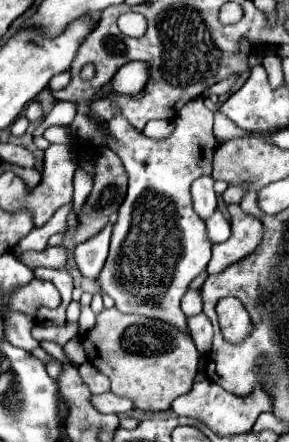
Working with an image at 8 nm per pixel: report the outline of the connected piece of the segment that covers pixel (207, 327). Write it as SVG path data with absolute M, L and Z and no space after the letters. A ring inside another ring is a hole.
M202 313L196 317L188 319L188 329L192 335L192 341L198 349L200 355L206 355L208 349L212 347L212 323L208 321L208 317L204 317Z

